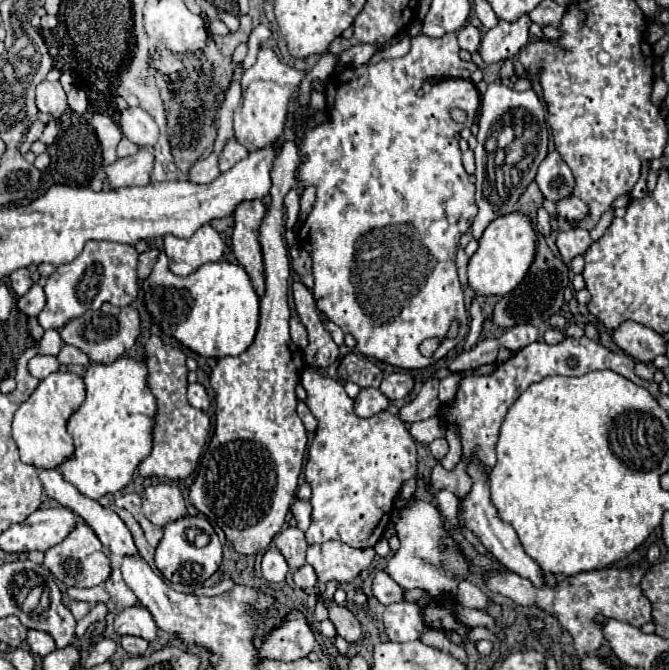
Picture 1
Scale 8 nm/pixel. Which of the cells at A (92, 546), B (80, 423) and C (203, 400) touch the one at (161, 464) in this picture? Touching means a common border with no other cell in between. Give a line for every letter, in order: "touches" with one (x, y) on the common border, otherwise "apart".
A: apart
B: touches (153, 415)
C: touches (190, 403)

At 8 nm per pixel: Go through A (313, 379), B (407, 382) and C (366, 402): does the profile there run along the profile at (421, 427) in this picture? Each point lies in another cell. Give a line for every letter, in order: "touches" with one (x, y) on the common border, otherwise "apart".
A: touches (410, 433)
B: apart
C: apart

